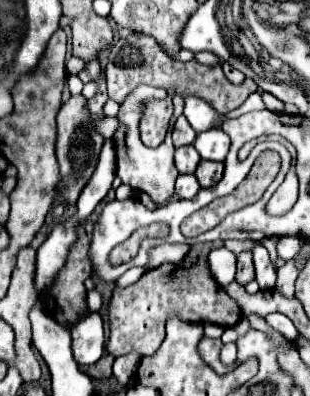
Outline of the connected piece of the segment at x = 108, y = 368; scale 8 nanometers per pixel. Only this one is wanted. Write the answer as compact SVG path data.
M106 353L91 367L81 367L81 371L89 373L93 379L109 379L113 376L112 366L114 360L115 358L112 355Z

